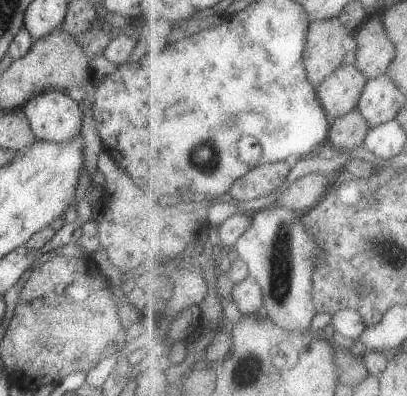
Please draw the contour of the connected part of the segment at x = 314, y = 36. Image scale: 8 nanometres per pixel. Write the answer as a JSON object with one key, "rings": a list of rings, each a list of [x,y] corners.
{"rings":[[[340,17],[313,22],[306,51],[306,68],[315,86],[324,84],[346,63],[345,42],[352,34]]]}

